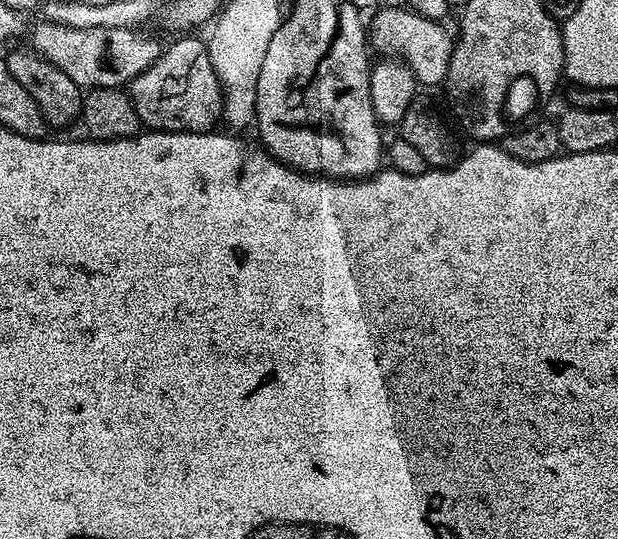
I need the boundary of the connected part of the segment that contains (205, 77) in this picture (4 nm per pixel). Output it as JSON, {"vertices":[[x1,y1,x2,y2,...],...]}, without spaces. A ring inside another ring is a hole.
{"vertices":[[181,35,178,41,167,45,155,59,147,71,139,74,127,86,129,98,135,103,135,111,139,111,142,126,149,131,163,133,208,133,214,128,216,121,222,120,225,112,225,96,221,93,221,84,215,75,215,67,211,67,209,47,197,35]]}

